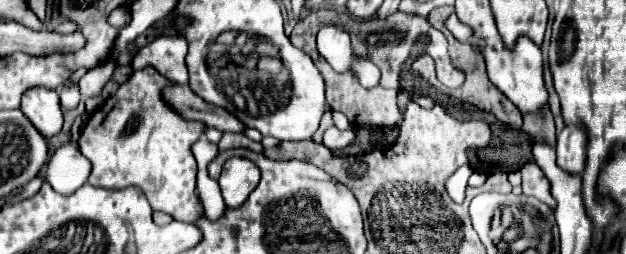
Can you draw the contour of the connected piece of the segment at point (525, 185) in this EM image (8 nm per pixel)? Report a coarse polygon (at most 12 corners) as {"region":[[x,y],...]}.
{"region":[[538,164],[522,166],[522,190],[556,210],[550,182]]}

